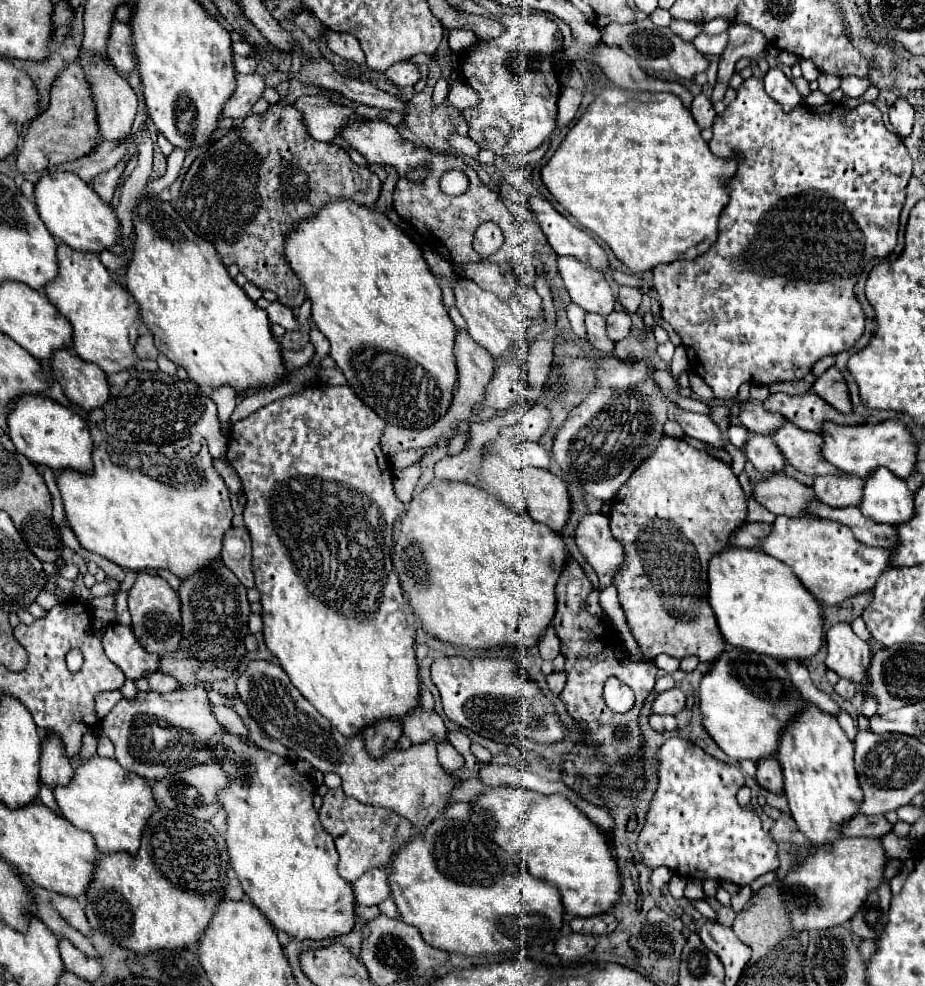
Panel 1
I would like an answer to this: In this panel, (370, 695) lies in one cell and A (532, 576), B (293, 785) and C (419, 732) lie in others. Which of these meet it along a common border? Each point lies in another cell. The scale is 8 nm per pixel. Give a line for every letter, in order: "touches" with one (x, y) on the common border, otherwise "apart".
A: touches (399, 581)
B: apart
C: touches (410, 711)

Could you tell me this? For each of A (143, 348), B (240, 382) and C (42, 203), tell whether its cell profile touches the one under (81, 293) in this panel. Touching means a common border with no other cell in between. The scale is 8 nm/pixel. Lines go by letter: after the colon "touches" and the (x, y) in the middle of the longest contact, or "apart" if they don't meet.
A: touches (134, 345)
B: touches (135, 302)
C: touches (77, 249)

